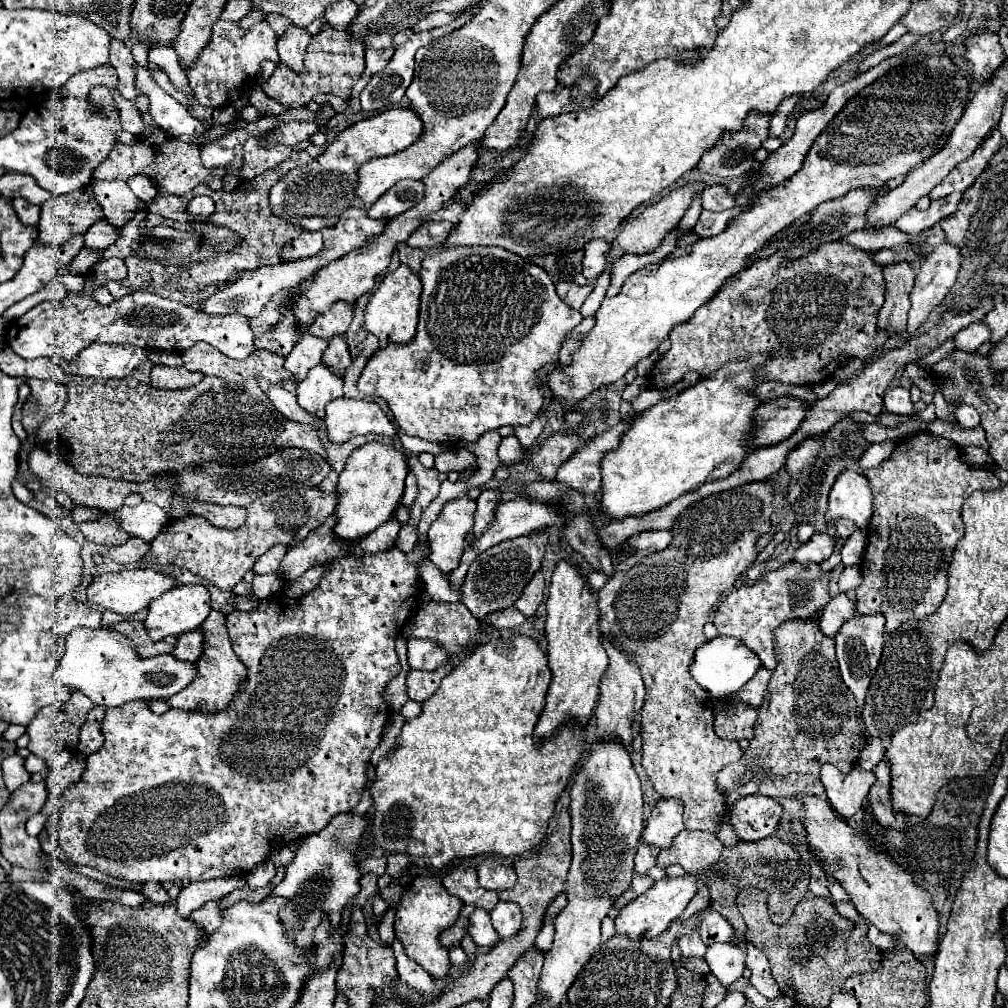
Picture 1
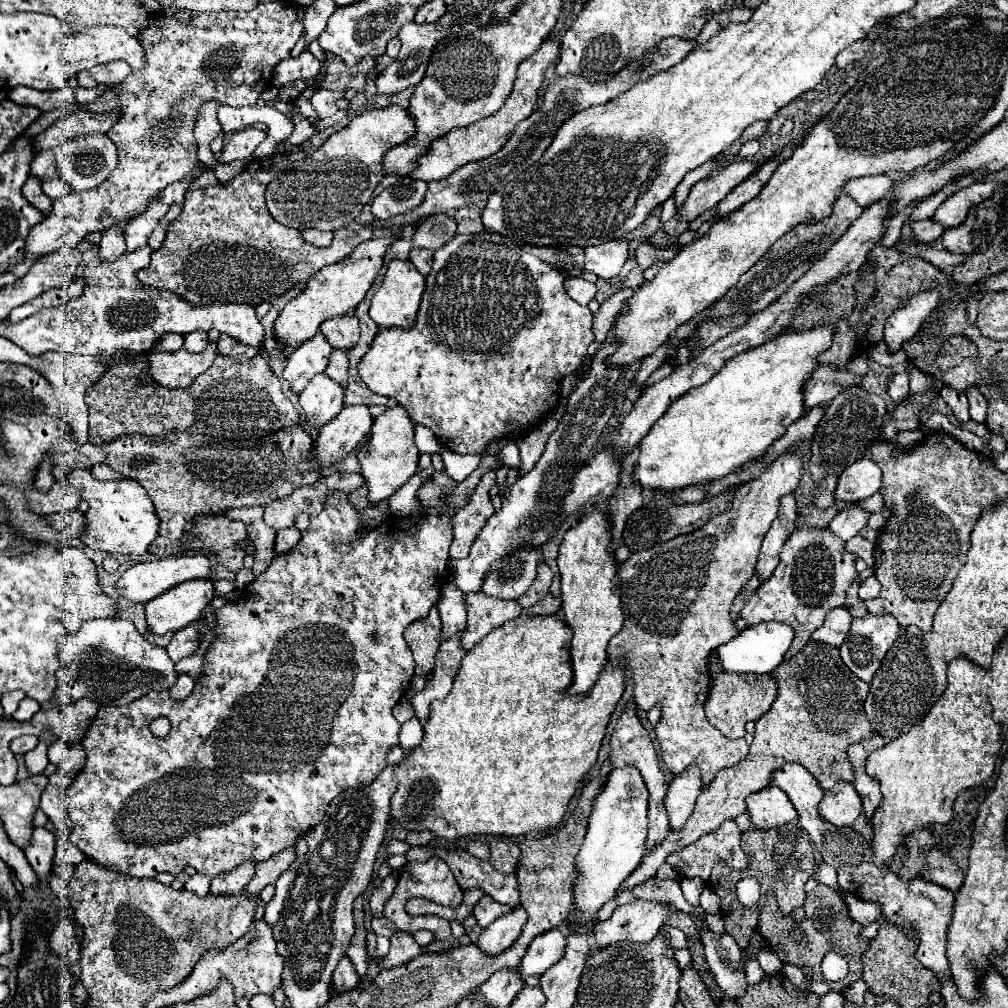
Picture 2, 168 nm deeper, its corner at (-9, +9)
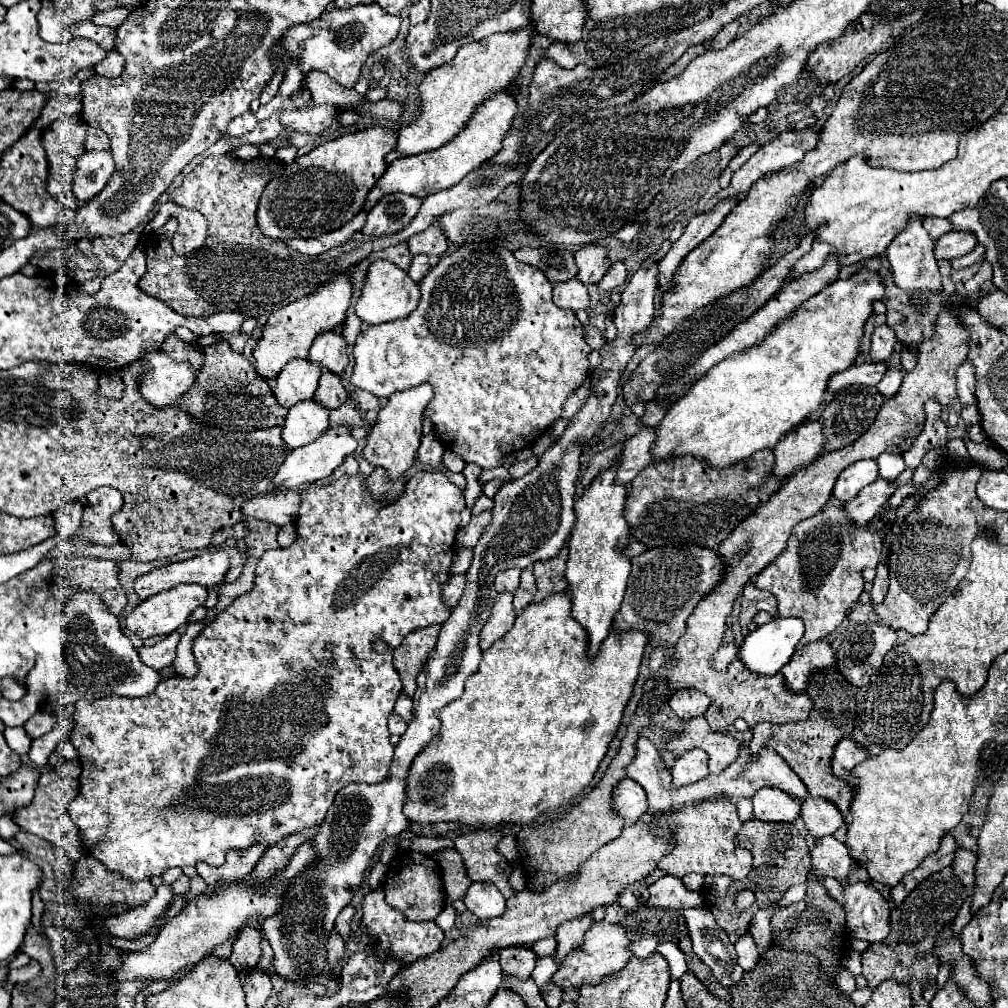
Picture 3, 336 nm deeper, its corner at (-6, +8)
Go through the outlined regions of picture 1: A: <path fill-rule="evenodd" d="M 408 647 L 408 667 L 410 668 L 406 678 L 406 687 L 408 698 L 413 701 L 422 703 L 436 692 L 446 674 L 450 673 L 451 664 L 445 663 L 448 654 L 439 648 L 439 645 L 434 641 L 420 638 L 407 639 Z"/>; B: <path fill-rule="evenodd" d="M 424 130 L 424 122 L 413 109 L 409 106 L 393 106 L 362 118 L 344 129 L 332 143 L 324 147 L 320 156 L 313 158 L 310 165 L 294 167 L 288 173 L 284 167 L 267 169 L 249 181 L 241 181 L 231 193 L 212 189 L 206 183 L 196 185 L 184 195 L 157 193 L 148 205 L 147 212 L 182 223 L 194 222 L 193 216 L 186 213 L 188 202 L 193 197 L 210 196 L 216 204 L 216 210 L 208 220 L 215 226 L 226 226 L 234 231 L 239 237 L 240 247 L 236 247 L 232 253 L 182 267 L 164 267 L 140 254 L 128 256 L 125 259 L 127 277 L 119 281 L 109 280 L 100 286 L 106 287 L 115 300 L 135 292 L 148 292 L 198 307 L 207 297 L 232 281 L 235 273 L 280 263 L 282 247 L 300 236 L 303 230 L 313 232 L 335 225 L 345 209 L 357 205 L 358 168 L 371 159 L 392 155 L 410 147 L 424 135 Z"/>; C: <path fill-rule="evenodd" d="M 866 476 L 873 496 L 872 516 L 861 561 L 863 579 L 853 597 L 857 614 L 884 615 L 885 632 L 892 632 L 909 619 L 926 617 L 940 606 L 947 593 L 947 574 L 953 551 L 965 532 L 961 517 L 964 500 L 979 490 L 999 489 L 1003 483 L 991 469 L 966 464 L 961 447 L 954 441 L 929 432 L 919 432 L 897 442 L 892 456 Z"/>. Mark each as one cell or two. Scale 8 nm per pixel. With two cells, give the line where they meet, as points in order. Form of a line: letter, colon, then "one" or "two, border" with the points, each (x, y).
A: two, border (445, 663), (431, 671), (421, 669), (410, 670)
B: two, border (286, 173), (269, 189), (269, 205), (276, 214), (287, 222), (299, 224), (303, 229)
C: one

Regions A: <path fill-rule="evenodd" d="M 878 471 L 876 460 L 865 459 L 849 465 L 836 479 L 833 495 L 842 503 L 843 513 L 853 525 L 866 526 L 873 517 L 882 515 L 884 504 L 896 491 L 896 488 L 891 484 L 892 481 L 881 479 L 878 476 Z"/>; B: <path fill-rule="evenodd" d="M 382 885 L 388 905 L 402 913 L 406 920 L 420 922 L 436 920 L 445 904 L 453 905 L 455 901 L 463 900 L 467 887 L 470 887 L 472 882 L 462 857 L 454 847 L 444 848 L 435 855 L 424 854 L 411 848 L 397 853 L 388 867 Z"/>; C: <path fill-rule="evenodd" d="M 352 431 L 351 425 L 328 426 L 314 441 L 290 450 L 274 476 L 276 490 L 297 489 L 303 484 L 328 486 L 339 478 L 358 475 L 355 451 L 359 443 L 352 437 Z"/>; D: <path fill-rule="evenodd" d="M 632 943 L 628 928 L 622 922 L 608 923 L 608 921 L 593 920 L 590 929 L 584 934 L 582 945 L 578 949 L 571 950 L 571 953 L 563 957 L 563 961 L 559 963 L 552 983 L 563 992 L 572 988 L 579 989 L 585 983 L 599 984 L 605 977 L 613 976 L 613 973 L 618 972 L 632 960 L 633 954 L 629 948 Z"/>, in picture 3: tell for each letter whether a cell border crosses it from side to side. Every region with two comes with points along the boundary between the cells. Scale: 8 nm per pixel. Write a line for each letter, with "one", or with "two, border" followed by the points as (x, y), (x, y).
A: two, border (879, 476), (860, 491), (842, 504)
B: two, border (434, 855), (433, 857), (442, 871), (445, 903)
C: two, border (354, 454), (349, 454), (330, 474), (318, 479), (315, 483)
D: one

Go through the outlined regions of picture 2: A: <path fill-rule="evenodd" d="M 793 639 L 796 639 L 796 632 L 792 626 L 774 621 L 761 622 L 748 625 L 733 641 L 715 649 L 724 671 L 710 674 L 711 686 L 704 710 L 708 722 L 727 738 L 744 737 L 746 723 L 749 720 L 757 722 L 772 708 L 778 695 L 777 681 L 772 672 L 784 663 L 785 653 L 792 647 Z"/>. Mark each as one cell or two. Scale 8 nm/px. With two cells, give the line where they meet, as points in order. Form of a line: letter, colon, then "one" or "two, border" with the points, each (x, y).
A: two, border (724, 671), (748, 673), (771, 674)

